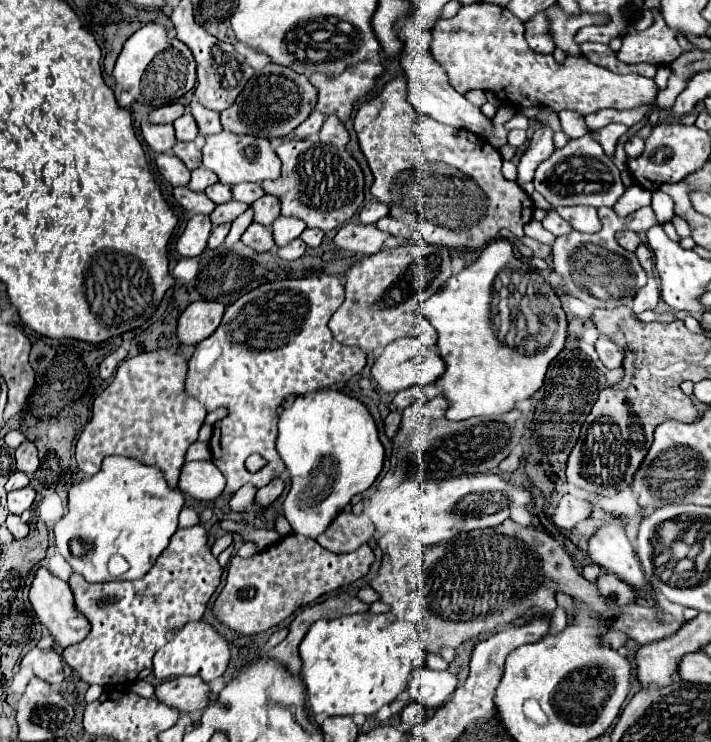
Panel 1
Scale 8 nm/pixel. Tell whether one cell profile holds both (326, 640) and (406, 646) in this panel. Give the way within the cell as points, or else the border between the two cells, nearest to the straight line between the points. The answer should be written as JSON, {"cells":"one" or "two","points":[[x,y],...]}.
{"cells":"one","points":[[357,631],[387,640],[393,651]]}

